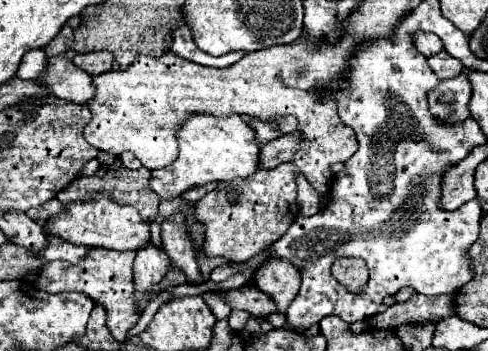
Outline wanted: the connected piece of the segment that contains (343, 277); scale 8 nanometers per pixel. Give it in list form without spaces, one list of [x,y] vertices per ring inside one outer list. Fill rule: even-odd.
[[[356,259],[336,261],[336,265],[332,265],[332,275],[352,293],[362,293],[362,289],[368,283],[368,269],[364,261],[356,261]]]

